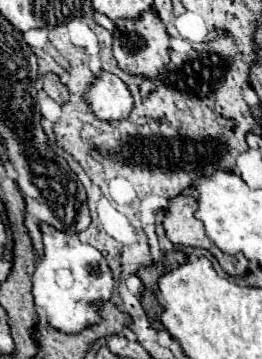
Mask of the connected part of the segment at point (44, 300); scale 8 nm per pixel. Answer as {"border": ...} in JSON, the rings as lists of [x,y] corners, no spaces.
{"border":[[[39,225],[43,233],[43,255],[37,255],[33,273],[33,297],[51,327],[63,333],[79,333],[87,325],[99,321],[97,301],[107,301],[115,289],[111,269],[105,257],[77,237],[63,233],[51,225]]]}

